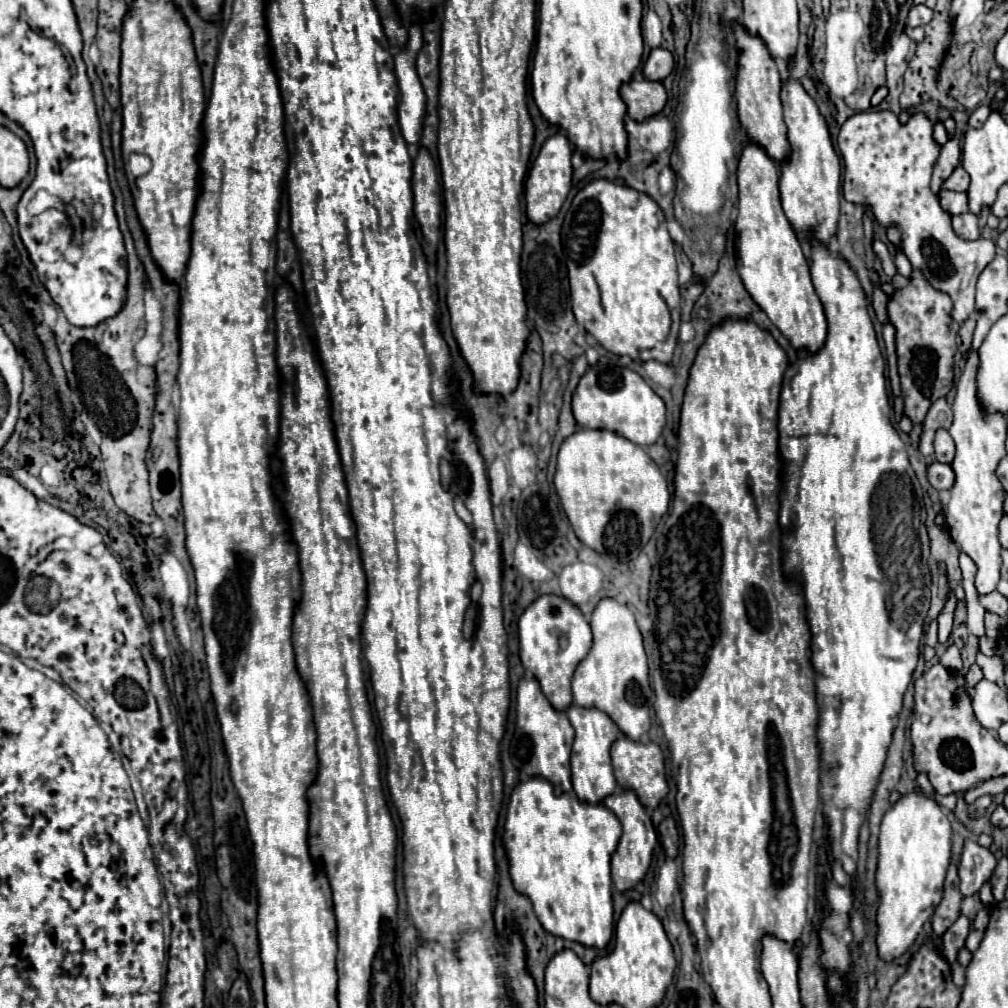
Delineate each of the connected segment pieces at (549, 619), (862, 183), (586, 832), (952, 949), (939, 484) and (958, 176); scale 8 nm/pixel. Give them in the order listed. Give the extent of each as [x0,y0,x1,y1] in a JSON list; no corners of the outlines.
[[519,594,591,710],[837,112,995,322],[503,776,621,946],[941,916,971,964],[931,462,955,490],[943,166,969,192]]

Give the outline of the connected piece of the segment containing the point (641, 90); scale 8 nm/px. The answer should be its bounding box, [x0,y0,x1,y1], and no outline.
[621,80,667,122]

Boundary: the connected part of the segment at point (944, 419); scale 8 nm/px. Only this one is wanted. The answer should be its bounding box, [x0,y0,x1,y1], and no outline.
[919,398,953,456]

